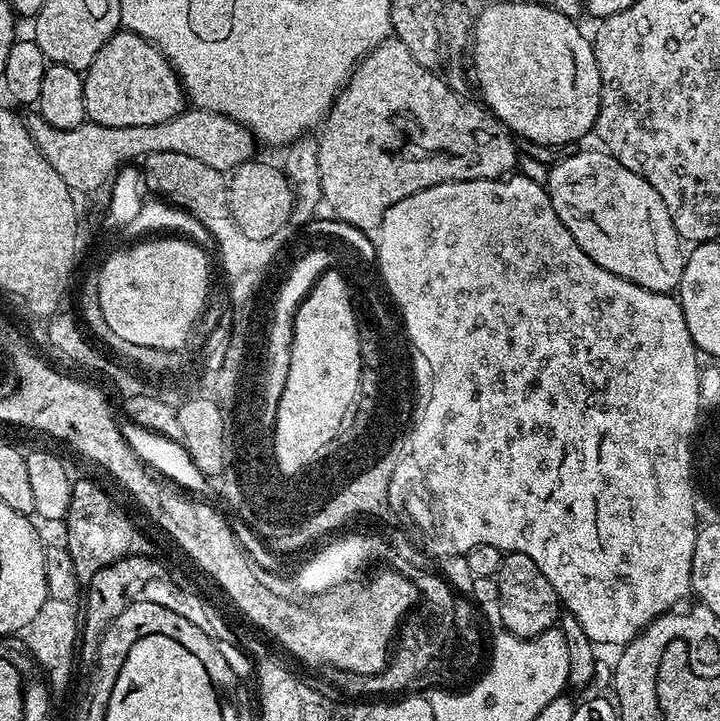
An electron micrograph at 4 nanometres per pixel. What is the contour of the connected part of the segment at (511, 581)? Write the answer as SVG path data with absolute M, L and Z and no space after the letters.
M509 552L500 564L500 571L496 573L496 585L498 586L498 613L504 623L503 631L509 636L517 636L522 640L534 640L544 632L549 632L557 627L556 619L562 616L562 605L554 586L546 582L546 574L534 566L526 554Z

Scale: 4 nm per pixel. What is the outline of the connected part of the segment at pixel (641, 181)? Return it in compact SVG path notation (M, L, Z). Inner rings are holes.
M603 150L576 152L565 160L559 160L547 169L546 187L558 218L562 218L574 242L578 242L578 246L582 246L585 254L598 262L602 270L610 270L610 274L618 274L618 278L651 292L675 293L680 286L686 252L680 249L682 238L676 232L674 222L666 210L666 202L662 202L658 190L654 190L646 178L634 174L634 170L626 170L622 162Z

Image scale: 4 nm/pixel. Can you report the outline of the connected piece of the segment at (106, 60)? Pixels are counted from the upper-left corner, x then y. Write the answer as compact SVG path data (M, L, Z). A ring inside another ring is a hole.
M116 30L100 45L96 57L83 73L84 110L89 121L110 127L154 126L173 119L186 108L186 93L171 60L152 41L136 32Z

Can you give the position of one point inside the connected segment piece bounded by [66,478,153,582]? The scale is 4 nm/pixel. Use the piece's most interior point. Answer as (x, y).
(99, 533)

